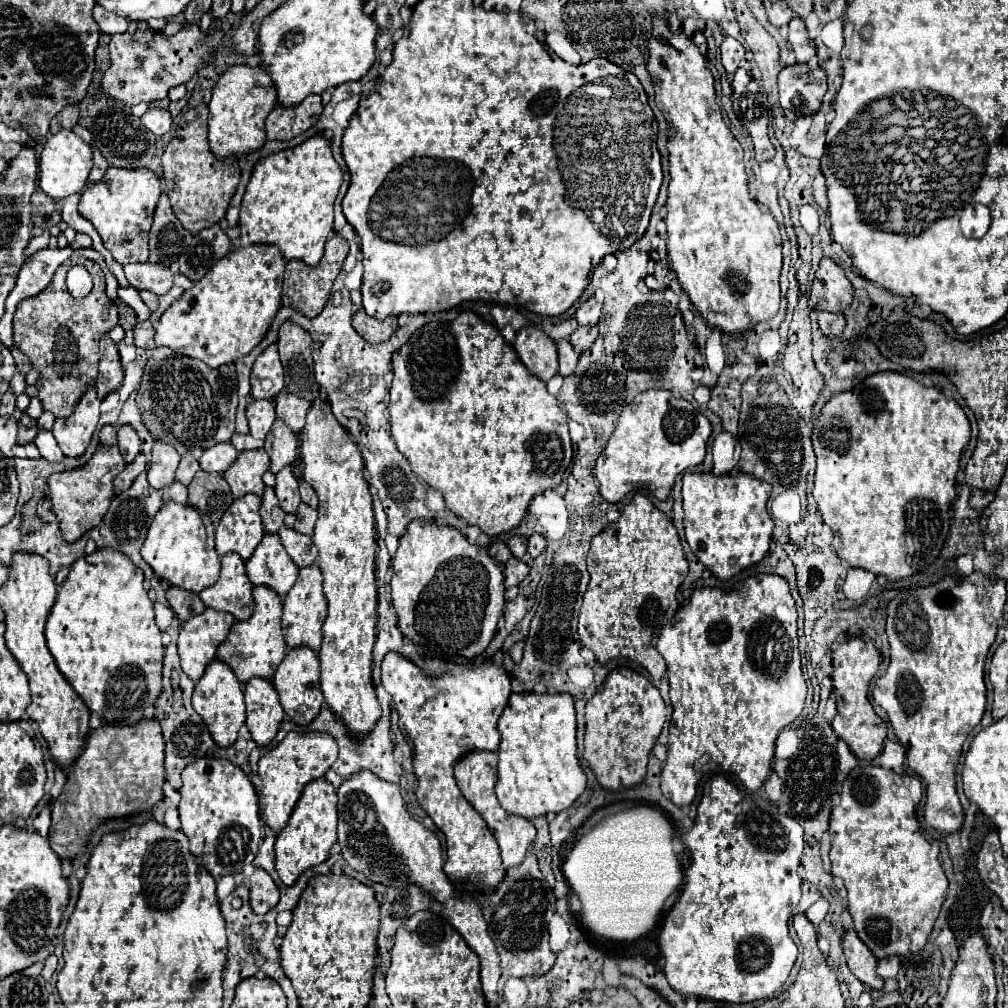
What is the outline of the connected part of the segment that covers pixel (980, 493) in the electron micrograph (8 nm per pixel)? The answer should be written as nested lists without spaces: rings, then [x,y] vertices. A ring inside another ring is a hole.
[[[973,490],[971,498],[969,498],[969,506],[975,510],[983,510],[991,500],[993,500],[995,492],[985,492],[985,490]]]

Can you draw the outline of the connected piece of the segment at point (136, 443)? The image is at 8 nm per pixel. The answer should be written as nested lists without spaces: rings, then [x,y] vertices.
[[[119,426],[117,446],[119,446],[119,452],[127,464],[133,462],[135,456],[141,452],[141,440],[131,426]]]

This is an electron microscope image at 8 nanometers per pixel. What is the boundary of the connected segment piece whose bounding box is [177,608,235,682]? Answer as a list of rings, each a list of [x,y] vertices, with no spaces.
[[[207,608],[203,614],[187,620],[179,632],[177,648],[183,672],[199,682],[207,664],[215,660],[219,644],[227,638],[235,618],[227,612]]]

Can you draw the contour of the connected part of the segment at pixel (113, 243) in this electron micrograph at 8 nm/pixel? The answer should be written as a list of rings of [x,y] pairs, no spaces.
[[[109,168],[101,182],[85,186],[79,202],[79,214],[95,226],[105,248],[113,254],[113,258],[119,264],[145,262],[149,256],[147,250],[149,228],[153,222],[159,196],[161,196],[161,184],[155,172],[147,168],[141,170]]]

